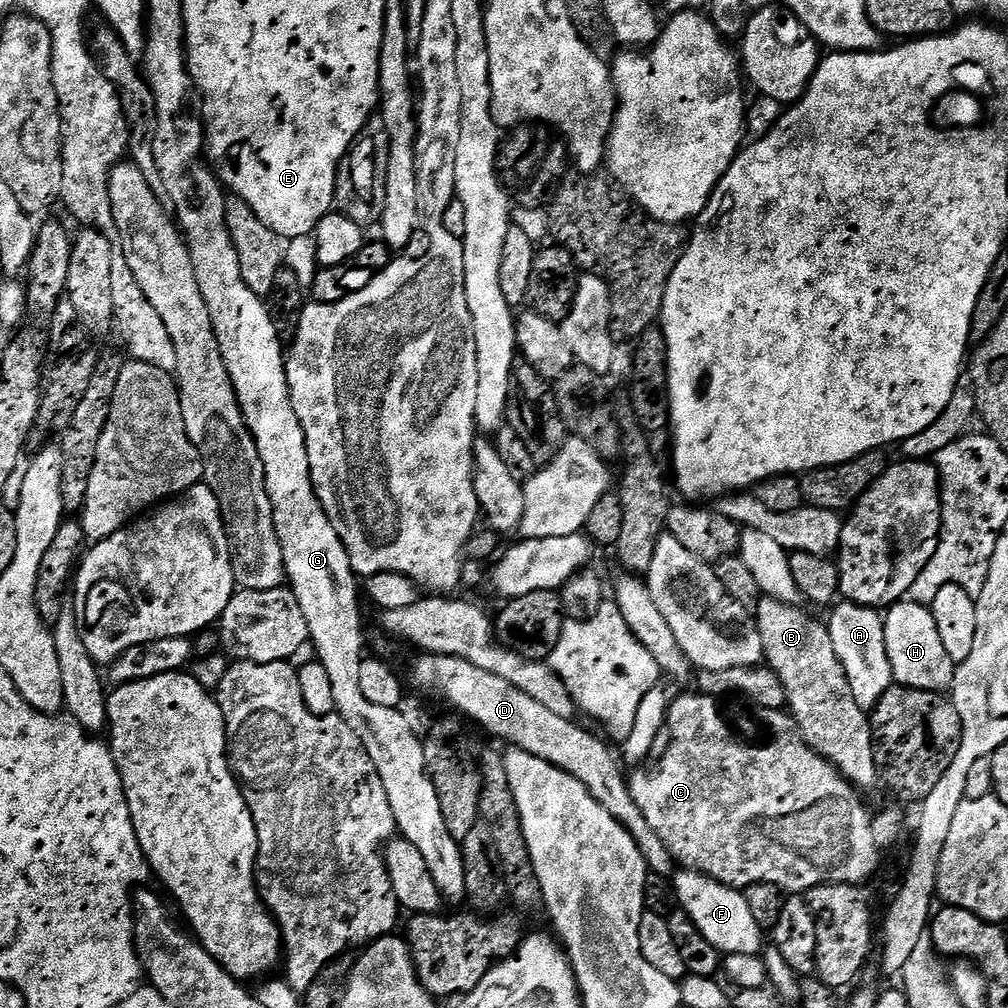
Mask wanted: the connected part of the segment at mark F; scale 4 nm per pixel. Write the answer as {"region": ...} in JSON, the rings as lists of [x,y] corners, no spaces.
{"region":[[[680,870],[674,876],[674,895],[679,907],[691,918],[694,926],[702,930],[706,942],[713,944],[721,954],[754,956],[765,947],[765,933],[758,922],[754,922],[754,913],[750,911],[750,906],[746,906],[746,898],[741,889],[728,888],[701,872]]]}

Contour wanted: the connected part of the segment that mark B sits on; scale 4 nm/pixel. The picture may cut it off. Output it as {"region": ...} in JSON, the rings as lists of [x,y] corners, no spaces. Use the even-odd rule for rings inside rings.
{"region":[[[767,598],[761,599],[760,603],[756,605],[754,609],[754,619],[756,621],[756,629],[762,634],[764,660],[766,661],[767,667],[771,668],[774,674],[778,674],[778,678],[782,682],[786,697],[786,708],[787,711],[792,711],[790,720],[791,723],[796,725],[800,736],[822,758],[829,760],[829,762],[842,773],[844,779],[847,780],[853,788],[857,790],[872,788],[875,784],[878,784],[878,773],[876,771],[876,759],[874,758],[874,746],[872,745],[872,721],[869,713],[862,706],[858,706],[858,702],[854,702],[854,690],[850,690],[850,682],[846,678],[846,670],[842,666],[842,662],[838,662],[838,654],[834,654],[834,638],[830,638],[830,630],[828,629],[827,623],[825,623],[823,619],[811,620],[802,609],[803,607],[795,604],[783,604],[777,600],[770,600]]]}

